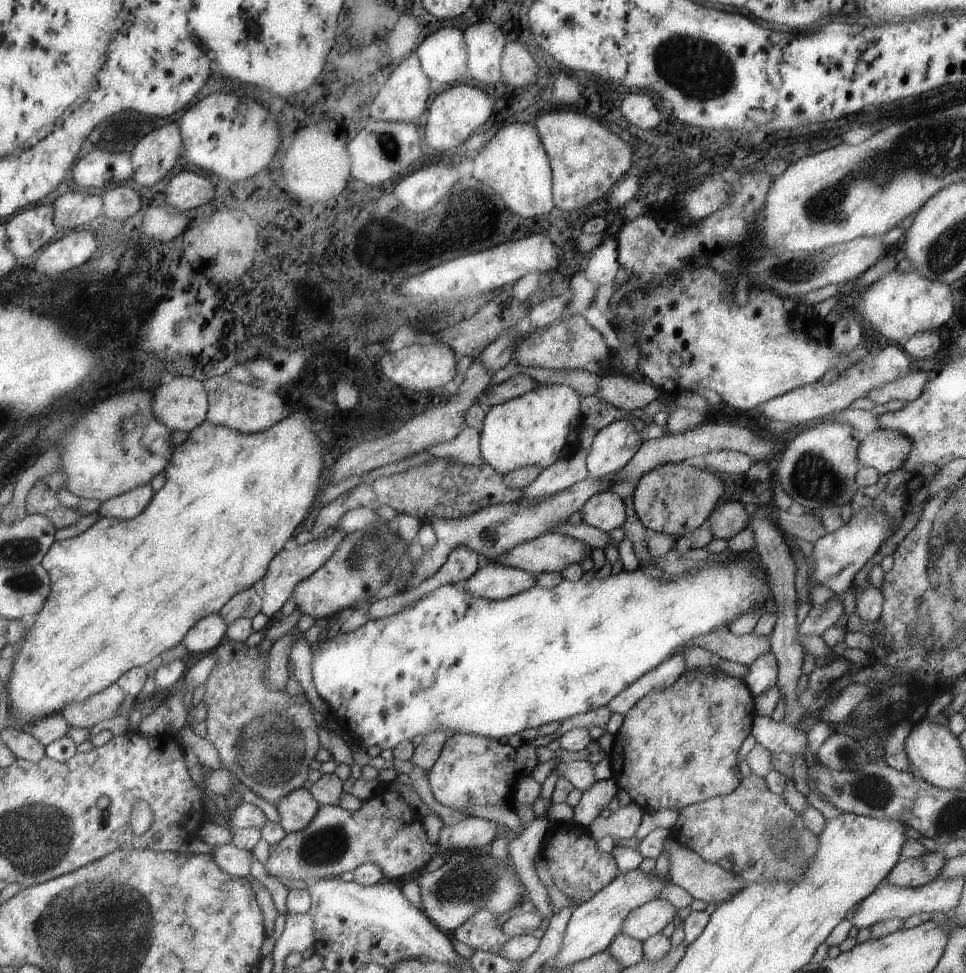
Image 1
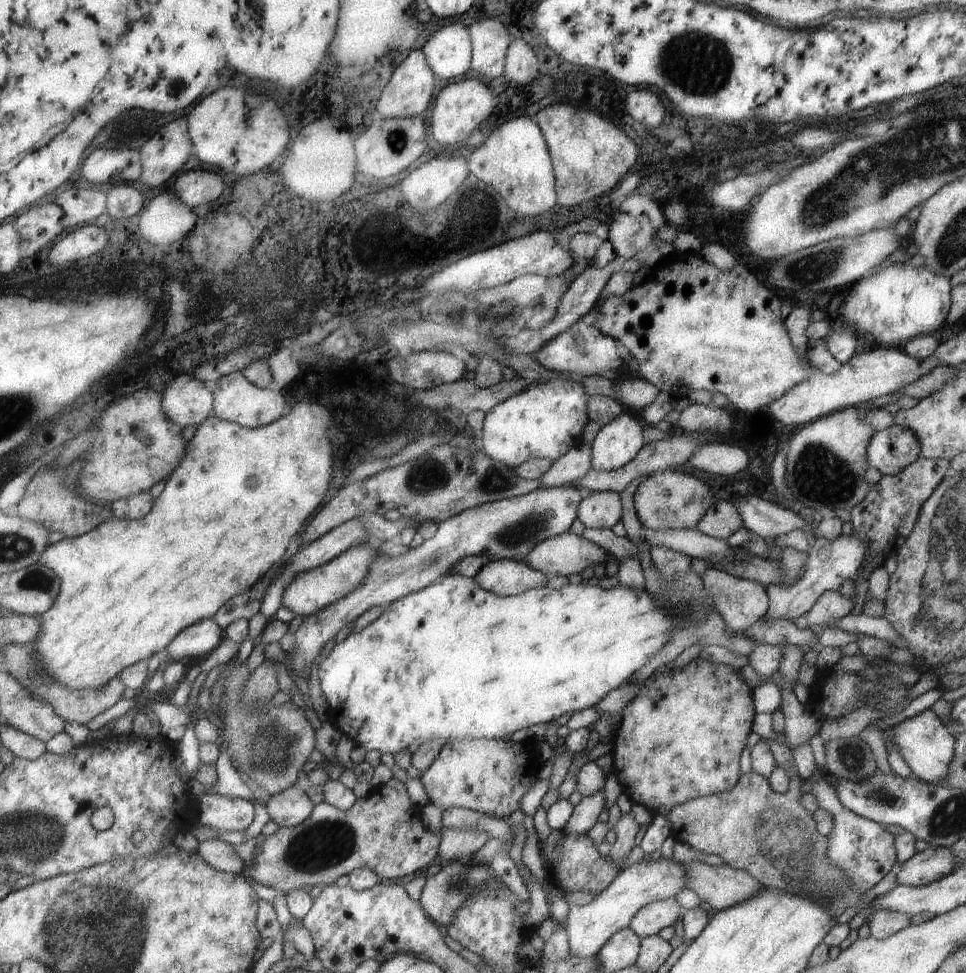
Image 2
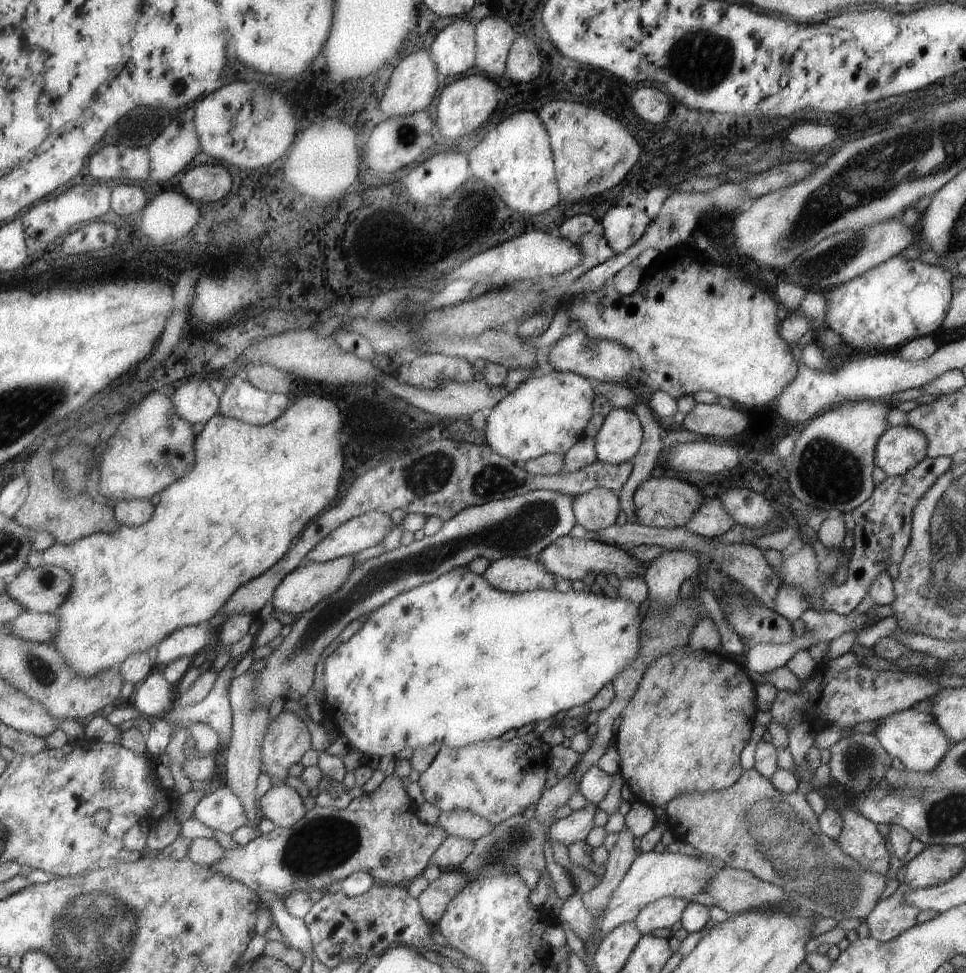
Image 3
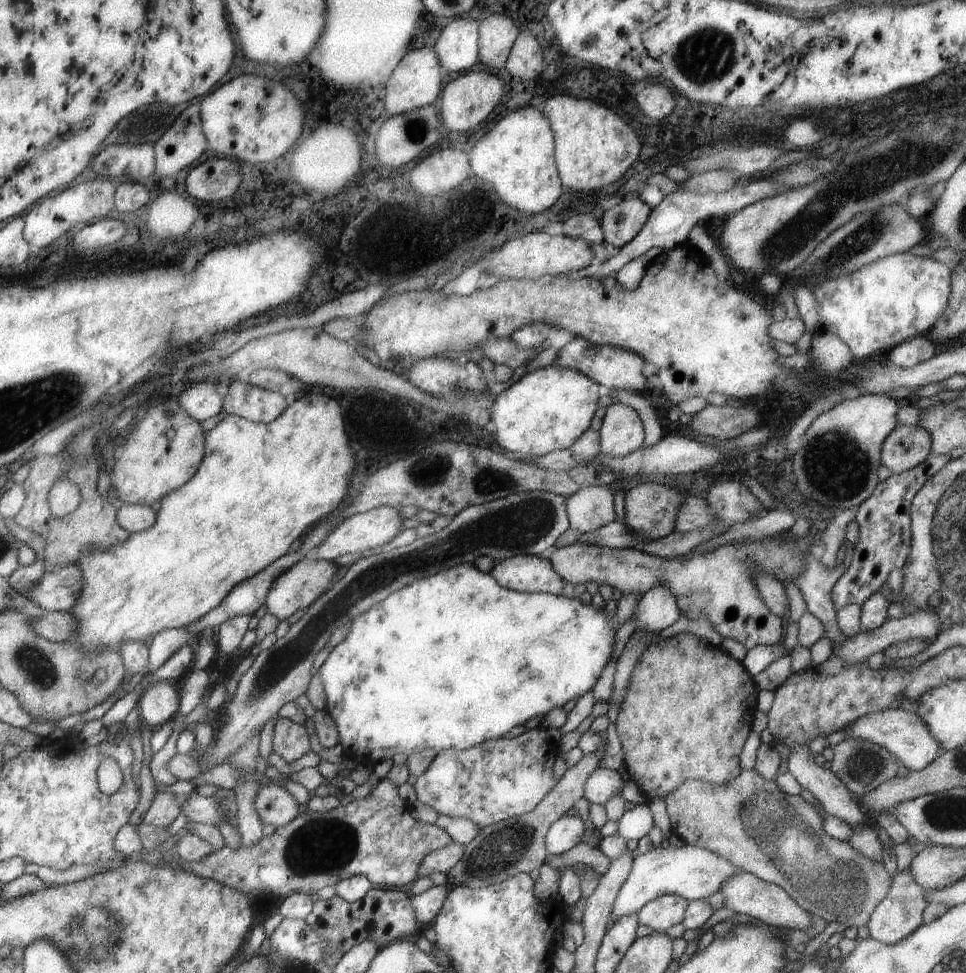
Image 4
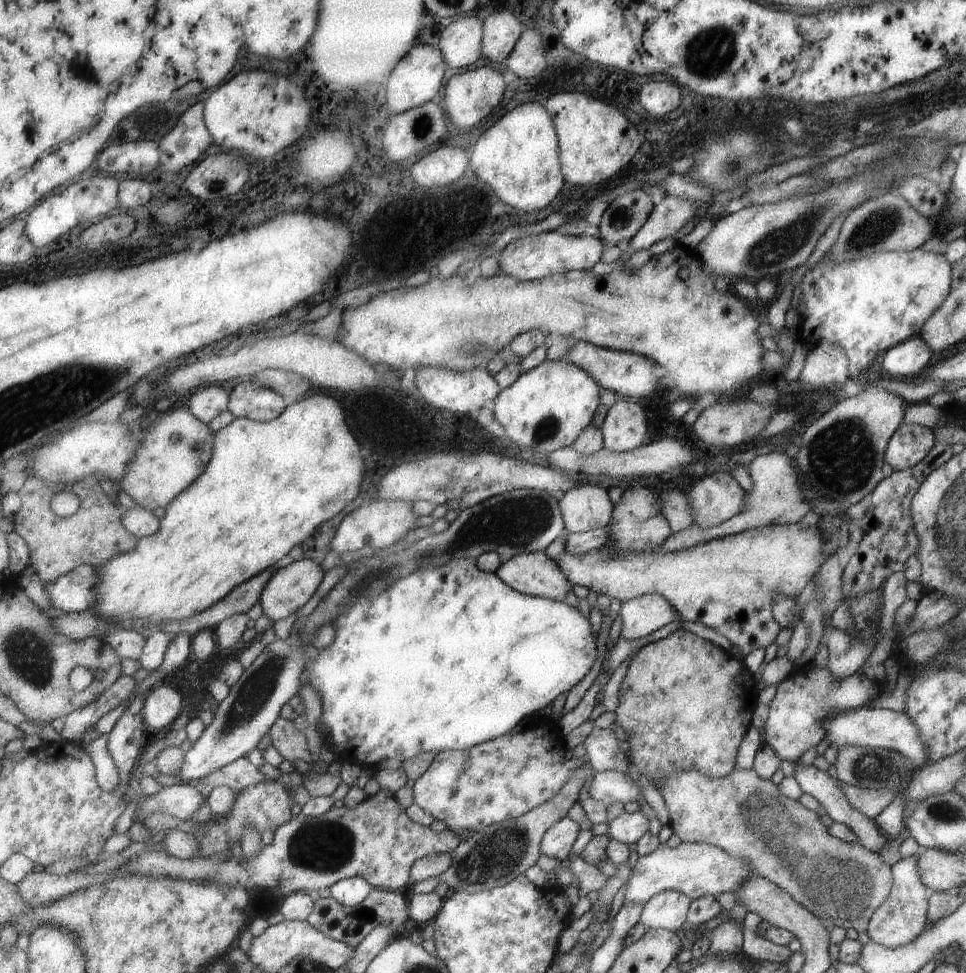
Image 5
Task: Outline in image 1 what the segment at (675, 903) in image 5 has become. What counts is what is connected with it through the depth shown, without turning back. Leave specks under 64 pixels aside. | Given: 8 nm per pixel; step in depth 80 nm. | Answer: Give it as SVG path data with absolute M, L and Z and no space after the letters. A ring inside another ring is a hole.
M649 900L625 916L619 934L645 942L647 938L658 934L665 924L670 924L675 912L676 909L665 900Z

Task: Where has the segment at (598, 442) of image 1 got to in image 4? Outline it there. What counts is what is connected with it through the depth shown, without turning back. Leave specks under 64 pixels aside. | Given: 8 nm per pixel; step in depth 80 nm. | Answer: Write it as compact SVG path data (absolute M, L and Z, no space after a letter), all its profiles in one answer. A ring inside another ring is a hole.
M613 403L604 412L600 436L600 452L606 457L622 457L641 447L645 428L634 408Z

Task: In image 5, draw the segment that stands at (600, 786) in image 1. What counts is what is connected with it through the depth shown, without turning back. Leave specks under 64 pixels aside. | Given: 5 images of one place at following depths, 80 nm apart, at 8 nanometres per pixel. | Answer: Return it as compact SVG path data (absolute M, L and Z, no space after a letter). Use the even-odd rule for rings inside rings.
M567 816L561 817L541 837L539 841L540 854L552 856L562 863L566 863L571 845L577 838L577 834L579 834L579 825Z

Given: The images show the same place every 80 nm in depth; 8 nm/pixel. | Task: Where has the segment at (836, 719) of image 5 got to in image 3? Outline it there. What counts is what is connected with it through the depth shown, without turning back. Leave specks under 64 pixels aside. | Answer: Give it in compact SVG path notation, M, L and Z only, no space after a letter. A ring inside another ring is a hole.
M903 709L879 719L871 733L893 759L898 758L907 771L929 772L944 757L949 748L942 730L932 720L931 715Z

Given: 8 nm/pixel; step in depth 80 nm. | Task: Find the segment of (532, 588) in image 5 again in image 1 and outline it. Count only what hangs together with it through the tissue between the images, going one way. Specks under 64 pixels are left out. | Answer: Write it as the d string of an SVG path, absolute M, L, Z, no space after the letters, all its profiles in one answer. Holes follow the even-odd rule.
M483 561L475 573L461 584L465 592L487 600L510 598L536 586L535 575L498 561Z

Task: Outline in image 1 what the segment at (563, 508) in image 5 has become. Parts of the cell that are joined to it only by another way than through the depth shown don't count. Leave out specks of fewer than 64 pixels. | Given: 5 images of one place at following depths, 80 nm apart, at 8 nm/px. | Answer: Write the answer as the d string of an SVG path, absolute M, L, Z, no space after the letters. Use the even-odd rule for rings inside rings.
M609 490L591 496L579 511L582 523L609 533L625 522L625 504L615 492Z

